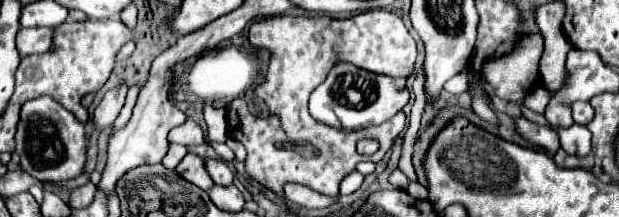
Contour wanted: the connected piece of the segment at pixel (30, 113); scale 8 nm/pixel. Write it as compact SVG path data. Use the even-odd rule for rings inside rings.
M38 97L22 105L16 151L20 153L20 167L38 181L70 181L82 175L86 165L86 143L88 139L84 125L54 99Z

